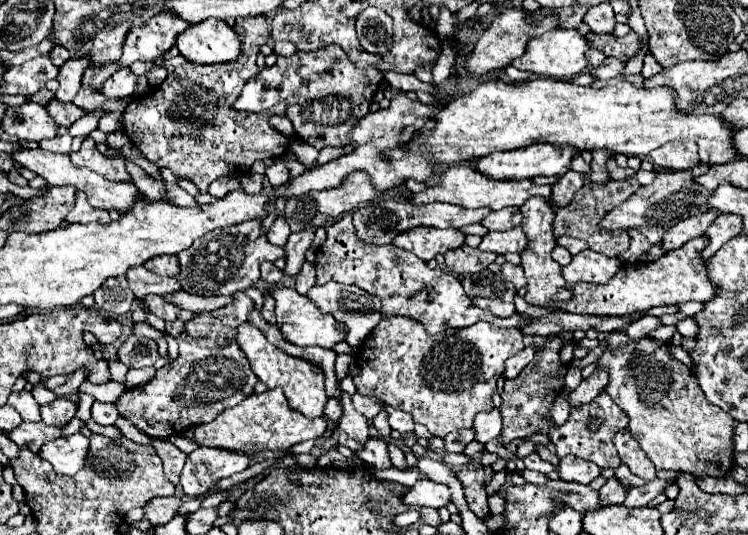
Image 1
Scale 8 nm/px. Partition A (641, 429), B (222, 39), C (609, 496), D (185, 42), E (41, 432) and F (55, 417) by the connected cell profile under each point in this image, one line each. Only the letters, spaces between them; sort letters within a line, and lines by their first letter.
A
B D
C
E
F

